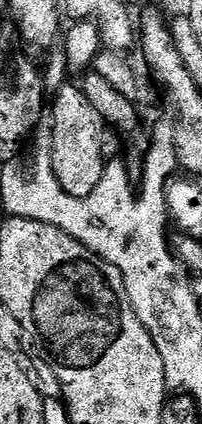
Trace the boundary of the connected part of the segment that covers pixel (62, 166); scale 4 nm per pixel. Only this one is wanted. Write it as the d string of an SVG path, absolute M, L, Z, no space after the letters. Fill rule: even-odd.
M76 84L65 85L51 102L55 115L53 159L55 175L67 194L86 197L99 187L99 179L103 179L103 171L107 164L105 145L101 142L103 122L99 111L91 107L87 95Z

